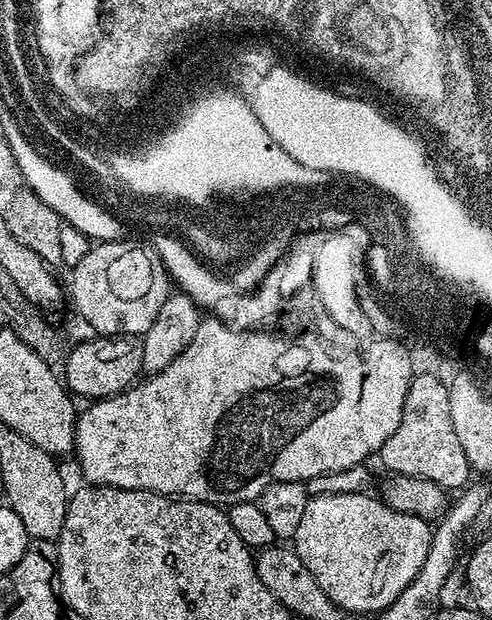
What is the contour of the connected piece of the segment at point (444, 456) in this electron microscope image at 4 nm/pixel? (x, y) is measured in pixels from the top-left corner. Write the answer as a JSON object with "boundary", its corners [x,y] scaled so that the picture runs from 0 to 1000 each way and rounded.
{"boundary":[[[848,600],[839,606],[825,650],[817,656],[817,676],[801,689],[801,702],[785,708],[768,742],[807,769],[866,773],[907,792],[935,792],[953,781],[963,758],[931,715],[923,681],[915,677],[915,637],[904,610],[884,608],[884,600]]]}

